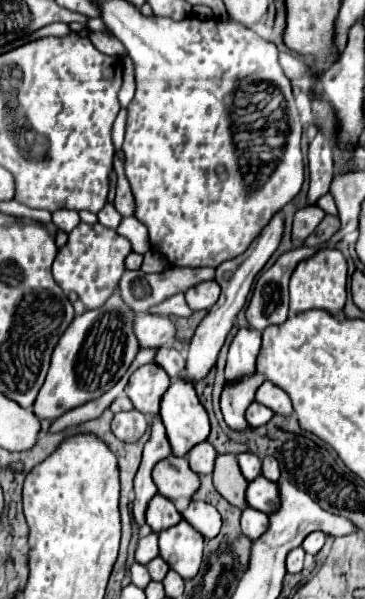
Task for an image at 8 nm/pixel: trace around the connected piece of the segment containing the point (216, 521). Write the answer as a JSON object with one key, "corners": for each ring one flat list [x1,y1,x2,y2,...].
{"corners":[[190,502,190,506,182,512,184,520,190,522,204,538,214,538,218,536,220,528,222,528,222,520,220,514,214,506,206,504,206,502]]}

